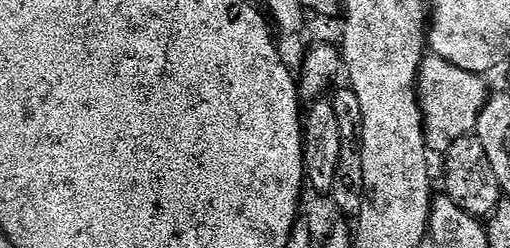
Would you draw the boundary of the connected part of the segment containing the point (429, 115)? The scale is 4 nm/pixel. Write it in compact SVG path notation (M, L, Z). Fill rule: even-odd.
M426 55L419 73L419 99L421 118L425 121L425 142L430 153L448 153L452 144L476 129L481 111L491 95L481 80L484 79L476 72L459 70L459 66L451 66L451 62L443 58Z

